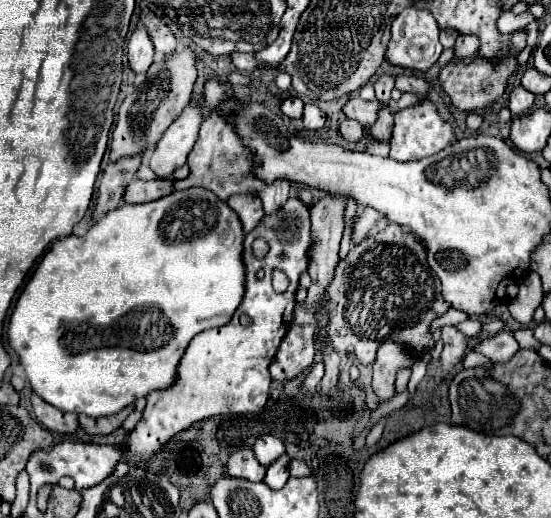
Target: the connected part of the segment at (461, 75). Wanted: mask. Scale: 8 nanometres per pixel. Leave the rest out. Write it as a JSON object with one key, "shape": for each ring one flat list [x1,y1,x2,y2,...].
{"shape":[[523,30,513,32,511,34,511,56,505,58,505,62,501,66,489,66,489,62,485,60,471,60,471,62,451,62,447,64,441,74,441,86,443,90,451,96,453,104,459,110,467,110,467,112,489,112,489,108,503,96,505,86,507,86,507,78,511,72,517,70,517,62,515,62,515,52,523,50,527,42,527,34]]}

